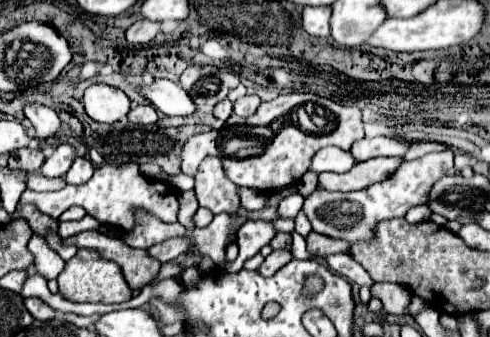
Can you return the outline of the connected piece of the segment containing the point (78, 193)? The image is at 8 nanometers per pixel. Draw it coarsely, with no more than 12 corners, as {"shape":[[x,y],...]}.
{"shape":[[135,162],[101,164],[83,186],[25,190],[59,218],[81,206],[101,224],[135,228],[137,210],[177,222],[173,186]]}

